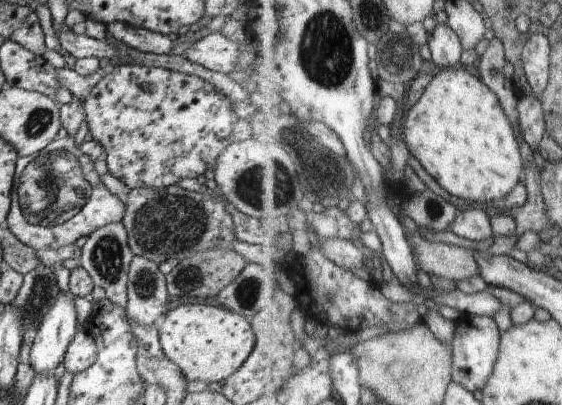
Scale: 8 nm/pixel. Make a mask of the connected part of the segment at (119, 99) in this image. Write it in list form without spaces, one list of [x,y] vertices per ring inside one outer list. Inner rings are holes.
[[[120,65],[105,75],[83,104],[92,139],[106,151],[106,164],[113,177],[130,189],[151,187],[165,189],[182,179],[195,179],[207,169],[215,169],[219,154],[230,144],[237,115],[229,97],[200,77],[185,75],[167,68]]]

